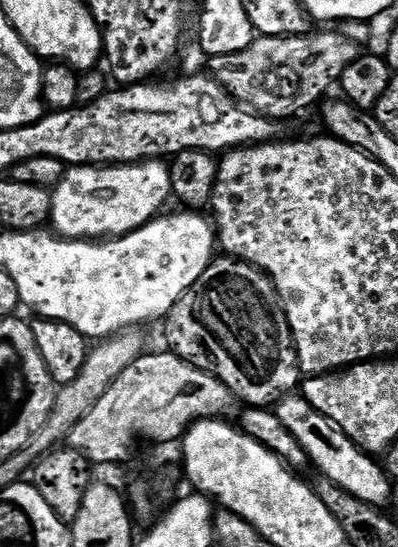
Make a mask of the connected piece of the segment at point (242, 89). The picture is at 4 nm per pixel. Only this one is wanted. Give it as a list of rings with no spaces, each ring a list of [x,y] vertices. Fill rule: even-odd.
[[[317,33],[296,37],[259,36],[244,51],[211,57],[209,72],[240,105],[271,119],[290,117],[314,105],[330,88],[337,86],[344,67],[355,61],[360,48],[342,33]]]

